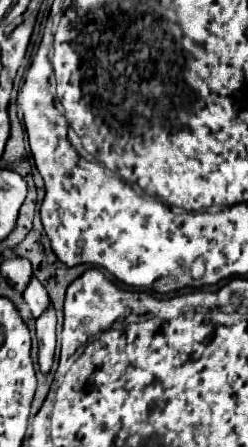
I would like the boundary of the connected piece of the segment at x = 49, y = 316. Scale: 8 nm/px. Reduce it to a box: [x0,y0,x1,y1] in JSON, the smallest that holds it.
[37,303,55,373]

